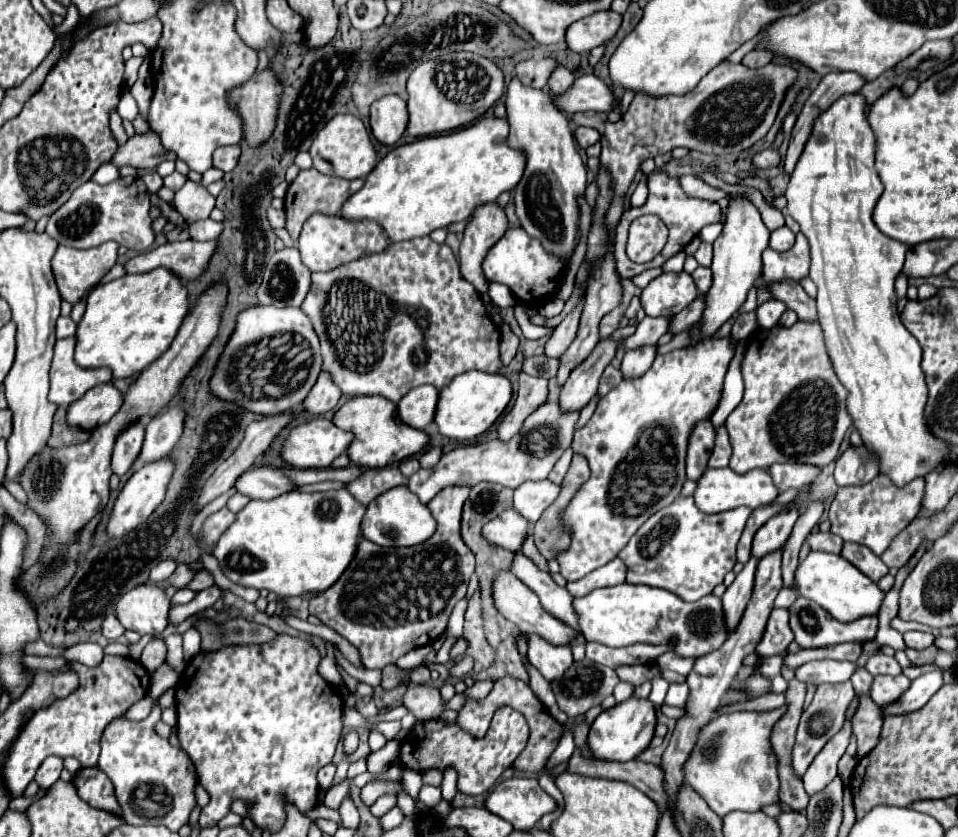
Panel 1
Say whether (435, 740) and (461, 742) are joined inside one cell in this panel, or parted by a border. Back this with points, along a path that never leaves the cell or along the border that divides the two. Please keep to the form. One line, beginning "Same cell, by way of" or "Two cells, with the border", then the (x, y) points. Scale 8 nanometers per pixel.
Same cell, by way of (433, 746)

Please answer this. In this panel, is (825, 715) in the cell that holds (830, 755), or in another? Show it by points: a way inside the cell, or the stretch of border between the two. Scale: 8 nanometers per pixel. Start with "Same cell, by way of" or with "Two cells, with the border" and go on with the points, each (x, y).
Two cells, with the border (812, 762), (816, 755), (822, 751), (824, 745), (836, 733), (839, 733), (839, 730), (842, 730), (846, 719)

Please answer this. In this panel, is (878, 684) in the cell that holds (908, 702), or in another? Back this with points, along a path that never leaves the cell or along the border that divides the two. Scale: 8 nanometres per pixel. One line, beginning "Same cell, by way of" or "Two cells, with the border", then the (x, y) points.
Two cells, with the border (880, 706), (889, 705), (897, 701), (898, 697), (901, 697), (902, 693), (906, 692), (911, 682)

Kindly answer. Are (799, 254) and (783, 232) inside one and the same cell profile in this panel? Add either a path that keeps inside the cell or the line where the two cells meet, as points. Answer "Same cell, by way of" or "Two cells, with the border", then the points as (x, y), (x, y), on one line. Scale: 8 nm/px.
Two cells, with the border (769, 246), (772, 249), (774, 249), (774, 251), (789, 251), (794, 246), (795, 235)

